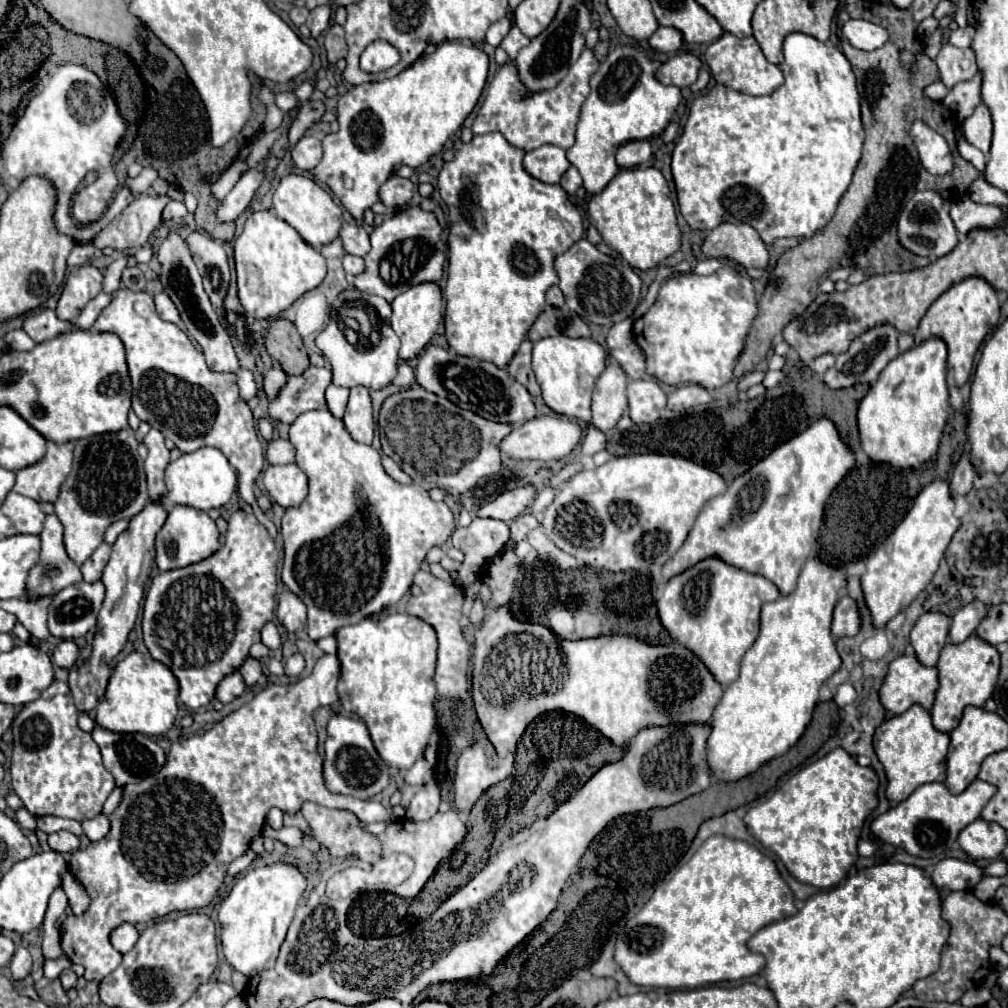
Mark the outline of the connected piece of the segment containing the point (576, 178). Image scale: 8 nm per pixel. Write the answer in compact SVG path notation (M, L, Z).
M571 166L563 176L561 176L561 182L559 182L561 186L563 186L563 190L569 194L569 196L573 196L575 192L577 192L577 188L581 186L581 176L579 176L579 170L575 168L575 166Z

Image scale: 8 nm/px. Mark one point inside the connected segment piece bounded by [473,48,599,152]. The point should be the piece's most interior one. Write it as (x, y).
(528, 121)

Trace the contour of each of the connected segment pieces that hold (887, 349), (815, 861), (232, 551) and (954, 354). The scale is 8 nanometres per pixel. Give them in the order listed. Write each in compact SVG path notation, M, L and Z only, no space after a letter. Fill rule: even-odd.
M885 324L885 326L865 332L857 340L853 340L847 354L839 354L835 366L825 372L825 376L823 376L825 386L831 390L839 390L839 388L849 388L853 384L859 384L859 382L873 384L877 380L877 376L881 374L881 370L889 364L889 360L897 358L897 354L899 354L897 336L899 336L899 332L893 326Z
M835 748L821 760L793 774L767 802L753 806L745 824L753 836L773 850L787 870L817 888L837 886L857 860L857 840L869 814L877 808L879 778L871 766L859 766L849 752Z
M237 510L229 516L227 540L221 550L197 564L161 572L151 580L143 604L143 640L153 660L165 664L177 678L179 700L185 706L197 710L209 704L215 698L217 684L227 674L239 670L249 656L251 644L259 642L259 632L267 622L271 622L275 610L277 560L279 554L267 528L255 518L255 514Z
M965 278L963 282L951 286L931 304L931 308L919 322L919 328L915 332L915 344L929 340L929 336L941 338L947 346L947 386L949 388L963 386L971 376L973 360L983 338L997 326L997 322L999 322L997 290L989 286L983 278Z

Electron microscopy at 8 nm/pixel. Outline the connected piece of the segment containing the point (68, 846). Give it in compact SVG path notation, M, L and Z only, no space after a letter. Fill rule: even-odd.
M55 832L55 834L49 834L49 848L53 852L75 852L79 848L79 838L71 832Z

